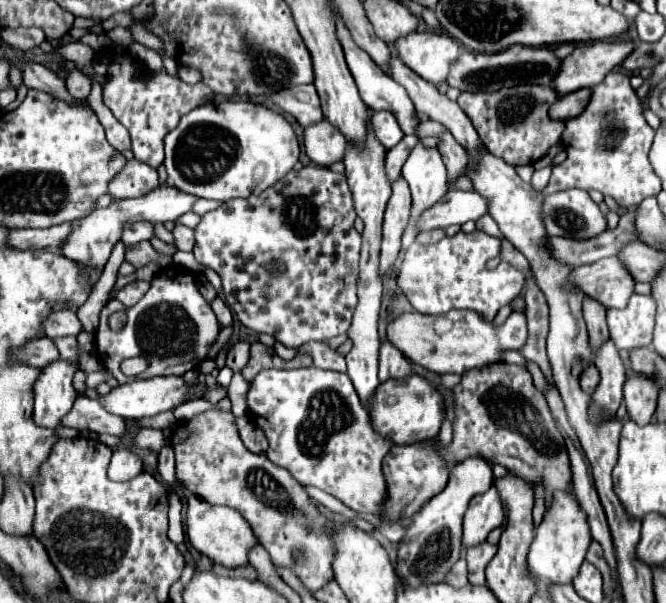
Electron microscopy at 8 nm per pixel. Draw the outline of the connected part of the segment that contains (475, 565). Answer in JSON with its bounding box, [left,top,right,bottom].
[466,542,496,586]

